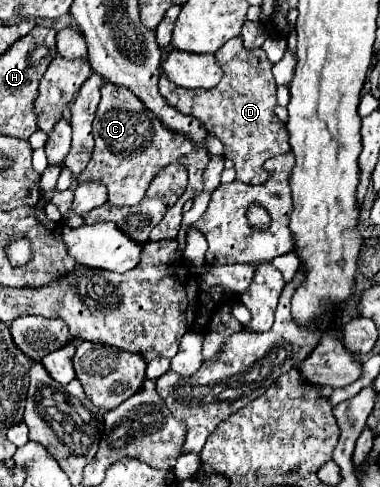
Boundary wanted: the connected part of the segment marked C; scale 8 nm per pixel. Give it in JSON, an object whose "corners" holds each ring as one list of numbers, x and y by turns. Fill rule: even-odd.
{"corners":[[103,83,101,85,101,101,95,113,93,121,93,137,95,137,95,151,87,165,87,169,81,173,79,183,83,181,101,181,109,191,109,203,113,205,135,205,143,199,151,179,157,175,159,169,163,169,169,163,181,163,189,171,189,185,183,197,167,211,167,223,159,223,155,231,149,235,149,241,161,241,161,239,177,239,179,227,181,227,181,207,185,201,195,199,203,191,203,171,209,163,209,153,203,147,197,147,191,143,187,135,181,135,181,131,173,131,165,127,143,103,133,95,129,89]]}

